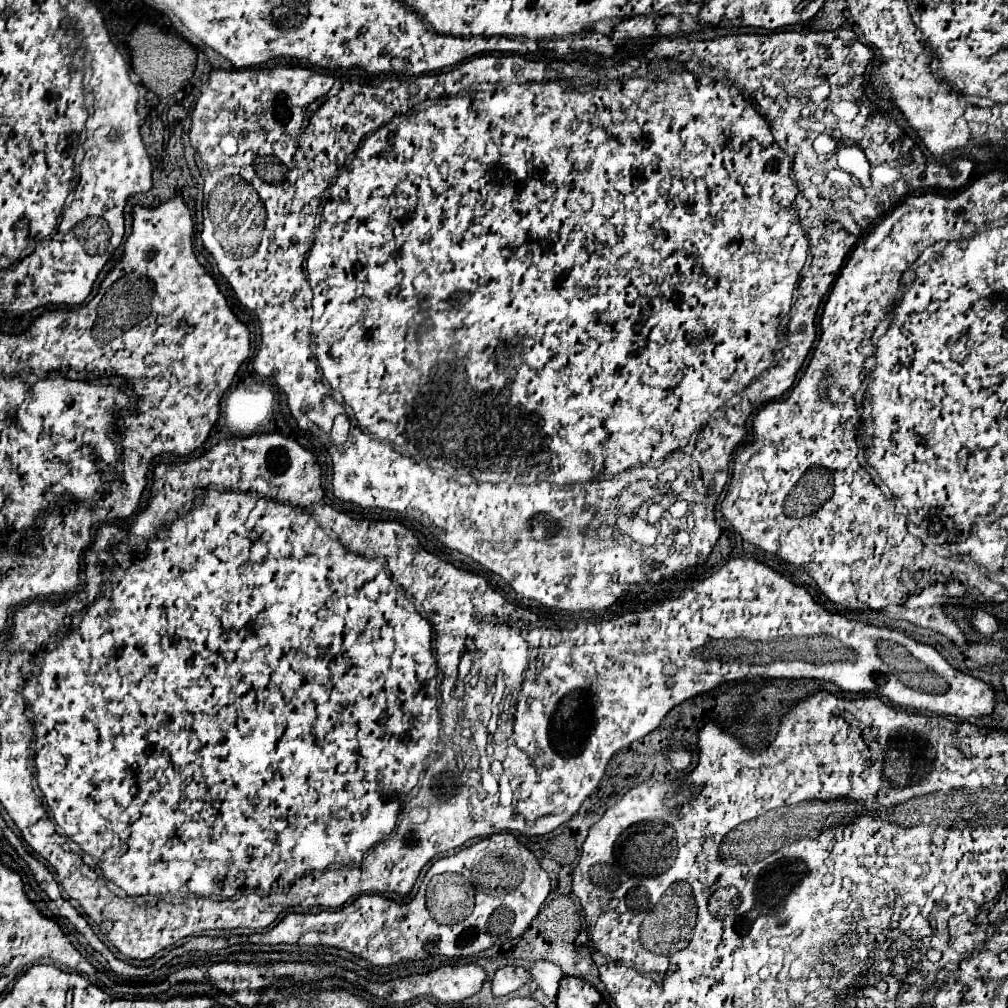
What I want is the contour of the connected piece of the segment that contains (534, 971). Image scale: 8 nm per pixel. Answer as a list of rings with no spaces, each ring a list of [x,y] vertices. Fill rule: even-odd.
[[[536,960],[536,962],[532,962],[530,976],[538,984],[538,988],[546,996],[550,996],[554,1000],[556,998],[556,992],[558,992],[558,982],[564,976],[564,972],[556,964],[552,964],[548,960]]]

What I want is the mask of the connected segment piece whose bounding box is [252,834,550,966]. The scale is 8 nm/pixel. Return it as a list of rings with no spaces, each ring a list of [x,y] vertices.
[[[492,834],[490,838],[484,838],[468,848],[462,848],[452,856],[438,858],[428,868],[418,888],[418,894],[406,904],[382,898],[378,894],[364,894],[356,898],[354,904],[338,912],[324,910],[318,914],[286,914],[274,926],[274,930],[268,932],[268,936],[256,934],[252,938],[254,942],[264,942],[264,944],[308,944],[308,946],[324,944],[324,946],[346,948],[370,960],[376,966],[398,964],[402,960],[424,960],[426,956],[438,954],[438,950],[442,950],[442,956],[450,958],[470,956],[494,946],[496,942],[520,936],[530,926],[534,916],[540,912],[540,906],[546,900],[548,892],[550,892],[550,878],[546,870],[542,870],[536,856],[514,834]]]

